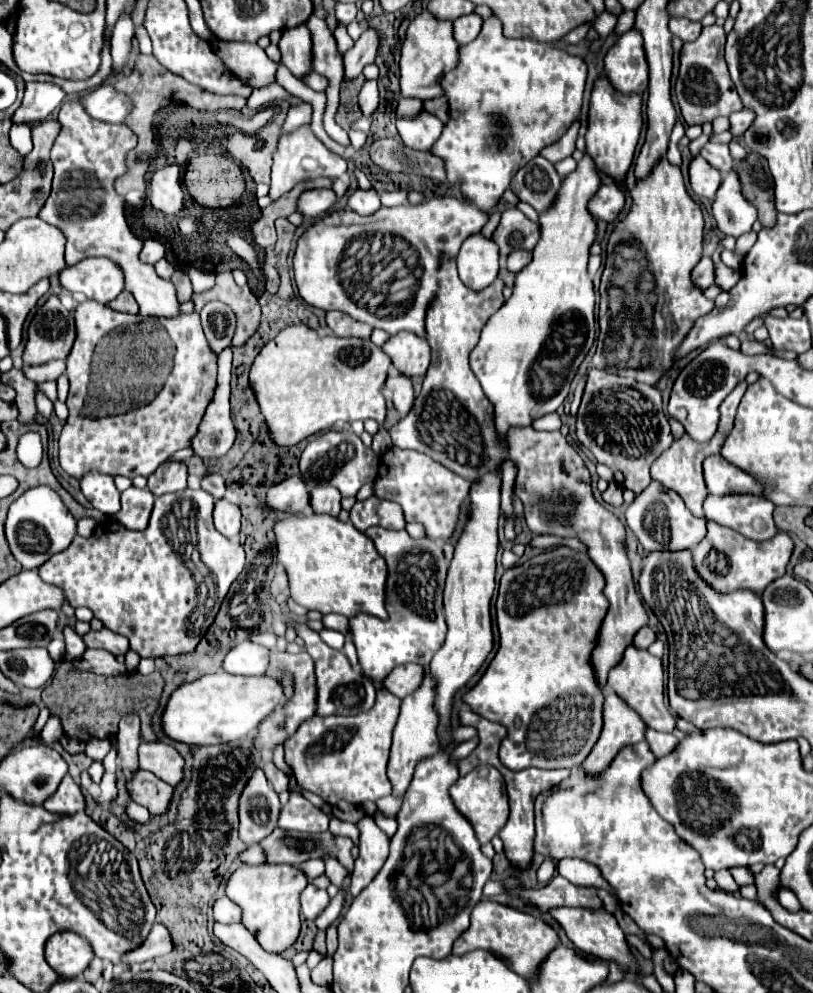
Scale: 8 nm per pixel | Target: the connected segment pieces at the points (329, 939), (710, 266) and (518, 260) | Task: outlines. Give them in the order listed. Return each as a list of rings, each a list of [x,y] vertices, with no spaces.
[[[330,926],[326,932],[327,953],[330,957],[333,956],[338,947],[338,932],[336,926]]]
[[[703,256],[693,270],[693,280],[701,288],[709,288],[715,282],[715,264],[709,256]]]
[[[517,250],[517,252],[511,252],[511,254],[509,254],[509,258],[507,258],[507,268],[517,274],[517,272],[523,270],[529,262],[531,262],[531,252]]]

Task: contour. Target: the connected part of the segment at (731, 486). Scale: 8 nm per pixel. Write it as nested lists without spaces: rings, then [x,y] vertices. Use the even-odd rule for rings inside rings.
[[[713,454],[703,462],[705,470],[705,482],[709,494],[723,496],[723,494],[759,494],[761,488],[757,488],[755,480],[739,470],[737,466],[729,464],[721,454]]]

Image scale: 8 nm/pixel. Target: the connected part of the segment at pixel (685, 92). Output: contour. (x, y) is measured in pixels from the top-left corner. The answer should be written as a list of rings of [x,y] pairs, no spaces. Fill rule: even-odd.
[[[717,24],[705,26],[695,42],[683,44],[681,48],[681,68],[677,76],[675,94],[681,114],[689,126],[713,122],[717,116],[729,116],[743,108],[735,84],[729,78],[727,64],[723,58],[723,48],[725,48],[725,30],[723,26]]]

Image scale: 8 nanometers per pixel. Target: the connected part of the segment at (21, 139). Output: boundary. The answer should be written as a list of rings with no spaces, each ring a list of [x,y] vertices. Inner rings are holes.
[[[13,124],[13,128],[11,128],[11,144],[21,154],[21,158],[25,158],[31,152],[33,144],[31,144],[31,128],[29,128],[29,124]]]

